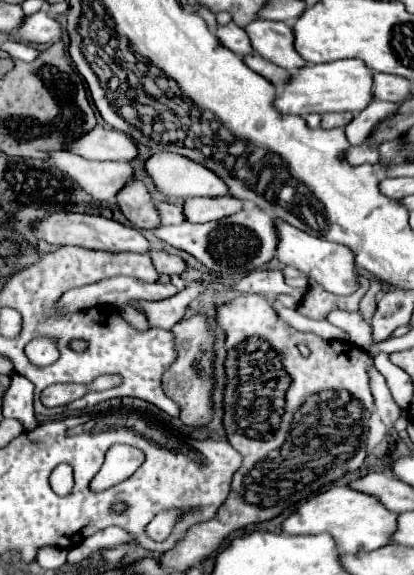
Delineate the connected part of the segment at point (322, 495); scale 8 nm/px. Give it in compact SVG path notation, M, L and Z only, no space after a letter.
M332 485L326 491L314 493L312 497L300 501L298 511L292 513L282 523L282 529L284 533L290 535L330 533L336 539L340 553L360 553L360 551L374 551L392 543L392 535L396 533L396 519L398 513L388 511L380 503L380 499L350 489L346 485Z

